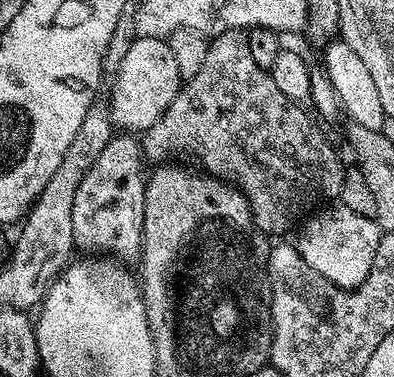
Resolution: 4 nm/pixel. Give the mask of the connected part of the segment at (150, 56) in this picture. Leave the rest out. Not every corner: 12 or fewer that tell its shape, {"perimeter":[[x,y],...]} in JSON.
{"perimeter":[[135,36],[110,119],[145,131],[180,88],[160,37]]}

